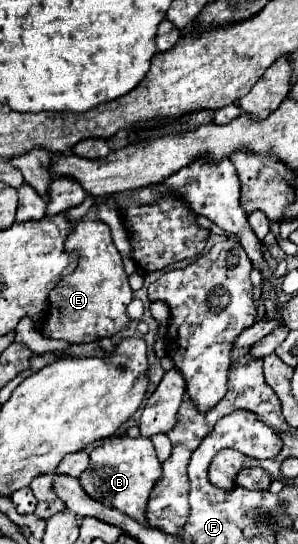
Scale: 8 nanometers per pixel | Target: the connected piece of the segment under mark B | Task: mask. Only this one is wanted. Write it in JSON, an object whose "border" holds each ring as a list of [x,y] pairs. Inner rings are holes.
{"border":[[[120,436],[120,438],[110,438],[106,440],[102,446],[92,450],[90,456],[90,464],[94,464],[92,468],[88,468],[82,476],[80,476],[80,484],[82,488],[98,502],[104,502],[106,506],[118,508],[124,514],[128,514],[130,518],[138,520],[140,524],[144,524],[144,504],[148,504],[148,496],[152,492],[152,488],[156,486],[156,482],[162,476],[162,464],[156,458],[156,450],[150,438],[128,438],[128,436]]]}

